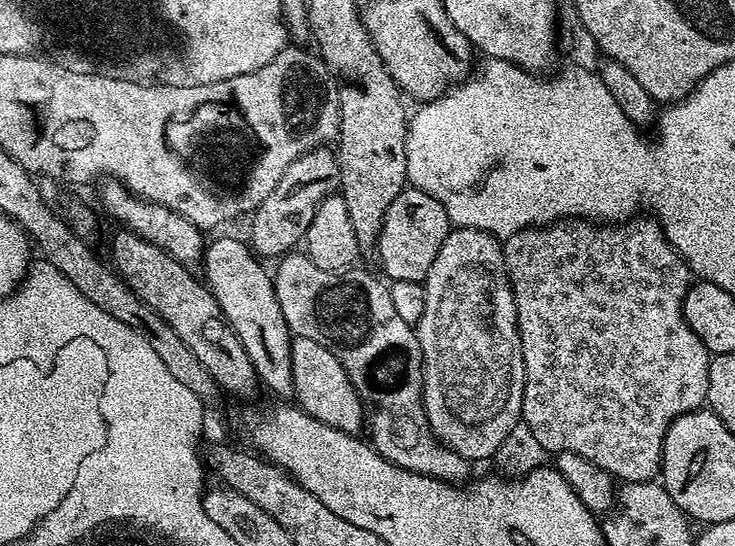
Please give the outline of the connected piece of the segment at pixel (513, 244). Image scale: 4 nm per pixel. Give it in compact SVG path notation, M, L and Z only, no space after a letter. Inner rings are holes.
M572 218L567 221L566 226L524 228L518 234L507 237L502 244L504 264L508 267L508 281L512 283L512 293L516 299L516 321L520 327L524 359L523 423L528 424L530 430L534 430L534 438L542 442L549 454L578 454L594 462L594 466L609 472L617 481L629 484L646 484L660 476L660 459L664 453L666 430L682 414L705 407L710 378L708 347L694 334L694 330L690 330L684 317L684 295L688 293L690 269L676 253L672 243L665 238L655 219L647 219L637 219L627 226L608 227L584 218Z

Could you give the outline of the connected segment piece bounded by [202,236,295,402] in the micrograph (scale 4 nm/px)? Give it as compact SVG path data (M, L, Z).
M220 236L205 247L202 257L203 279L208 289L214 294L228 325L238 334L242 350L250 354L254 362L257 381L264 384L280 396L281 401L288 402L295 397L294 379L291 370L291 344L293 335L288 331L286 318L282 318L282 306L278 306L276 285L273 277L260 264L251 247L232 236Z

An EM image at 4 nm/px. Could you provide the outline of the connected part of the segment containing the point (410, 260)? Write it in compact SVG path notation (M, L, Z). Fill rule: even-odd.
M411 186L404 187L398 198L390 202L380 237L376 239L374 252L380 255L379 271L389 281L423 282L430 266L434 266L434 258L438 258L438 250L442 250L442 242L446 242L449 231L448 215L438 198Z

